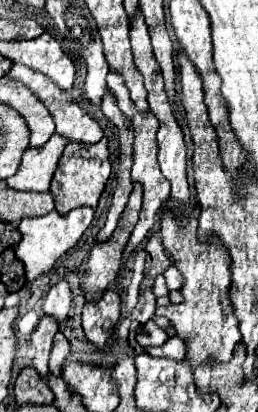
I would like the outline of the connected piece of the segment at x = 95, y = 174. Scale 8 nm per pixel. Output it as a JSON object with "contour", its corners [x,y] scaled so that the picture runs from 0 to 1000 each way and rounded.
{"contour":[[[395,335],[388,345],[372,345],[357,354],[326,354],[302,345],[256,350],[240,383],[225,393],[225,408],[209,417],[202,447],[194,447],[194,466],[217,490],[217,515],[240,524],[240,519],[264,519],[271,510],[318,505],[318,500],[372,505],[419,427],[426,427],[426,374],[419,374],[411,335]]]}

